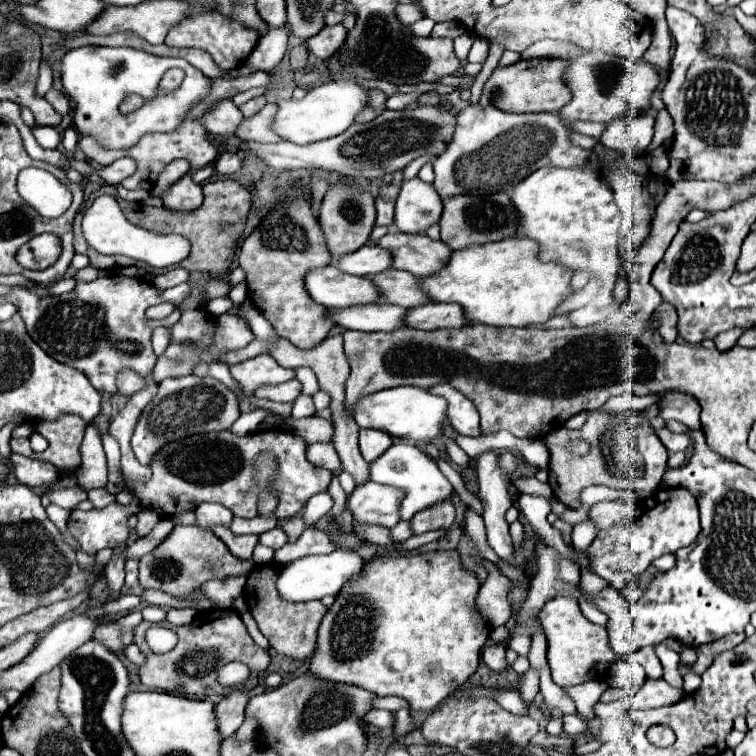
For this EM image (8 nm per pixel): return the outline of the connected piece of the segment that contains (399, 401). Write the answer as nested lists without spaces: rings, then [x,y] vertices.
[[[393,387],[371,393],[363,397],[353,411],[353,419],[359,427],[371,427],[389,433],[391,437],[403,437],[411,443],[427,443],[443,433],[443,425],[447,419],[447,399],[433,395],[421,387]]]

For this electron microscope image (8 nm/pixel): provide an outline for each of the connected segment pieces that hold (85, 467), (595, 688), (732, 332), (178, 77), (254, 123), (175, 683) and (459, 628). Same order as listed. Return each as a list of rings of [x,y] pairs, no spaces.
[[[93,423],[85,429],[85,437],[81,441],[79,453],[81,453],[81,467],[75,471],[77,483],[83,489],[105,487],[107,485],[105,451],[103,451],[103,443],[101,443],[99,433],[93,427]]]
[[[589,680],[581,683],[581,685],[563,687],[566,693],[573,697],[573,701],[577,703],[577,713],[581,717],[595,717],[593,713],[593,705],[599,701],[601,693],[608,688],[605,681]]]
[[[729,329],[729,331],[725,331],[725,333],[721,333],[717,339],[715,339],[715,343],[717,343],[717,349],[719,351],[729,351],[735,343],[737,343],[737,339],[741,337],[741,329]]]
[[[173,68],[168,70],[162,77],[159,89],[161,93],[171,92],[177,89],[184,78],[184,72],[180,69]]]
[[[267,103],[255,117],[243,119],[241,129],[237,131],[237,137],[241,141],[259,141],[259,143],[277,143],[277,141],[281,141],[281,137],[271,129],[275,113],[277,113],[277,105]]]
[[[209,609],[209,611],[199,611],[195,619],[189,625],[175,627],[169,623],[163,623],[171,627],[179,641],[177,645],[165,653],[165,655],[155,655],[149,645],[145,643],[145,631],[151,627],[149,621],[141,621],[135,631],[133,631],[133,641],[141,651],[147,653],[147,663],[139,669],[141,683],[147,685],[149,689],[155,691],[165,691],[171,695],[185,695],[185,697],[215,697],[215,695],[227,695],[229,687],[223,687],[217,683],[217,671],[229,663],[229,661],[241,661],[249,667],[249,683],[253,685],[257,681],[259,671],[265,671],[271,663],[269,651],[263,651],[261,647],[255,645],[255,641],[249,637],[241,617],[233,609]]]
[[[455,549],[433,551],[433,553],[418,554],[415,557],[387,555],[387,557],[377,557],[375,561],[367,561],[363,573],[353,577],[353,581],[349,581],[349,585],[345,585],[345,589],[341,589],[341,595],[335,595],[335,603],[325,613],[325,617],[323,617],[323,621],[319,625],[317,649],[315,649],[315,655],[311,659],[311,673],[321,677],[321,679],[327,679],[327,681],[361,685],[363,689],[369,689],[369,691],[373,691],[377,695],[397,695],[397,697],[403,697],[403,699],[409,701],[411,711],[433,711],[437,705],[443,703],[445,697],[449,697],[455,689],[459,689],[477,671],[481,649],[485,647],[485,643],[489,639],[491,627],[479,615],[477,605],[475,605],[477,591],[479,591],[479,581],[475,579],[475,575],[471,571],[463,569],[459,553]]]

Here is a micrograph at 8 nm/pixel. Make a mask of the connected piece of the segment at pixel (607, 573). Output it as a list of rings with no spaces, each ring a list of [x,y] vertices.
[[[683,487],[661,489],[645,503],[641,503],[633,517],[625,517],[623,523],[597,533],[587,551],[591,569],[618,591],[625,587],[635,587],[637,577],[651,565],[653,559],[663,553],[673,553],[679,547],[691,545],[699,531],[699,509],[695,497]]]

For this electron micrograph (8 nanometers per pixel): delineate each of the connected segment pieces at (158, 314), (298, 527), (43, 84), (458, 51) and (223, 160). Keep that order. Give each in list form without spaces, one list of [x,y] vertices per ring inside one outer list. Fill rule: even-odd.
[[[161,303],[154,307],[148,308],[146,311],[146,316],[149,319],[162,319],[167,315],[170,315],[175,309],[176,306],[172,303]]]
[[[293,517],[283,523],[282,529],[287,534],[288,542],[295,542],[299,539],[299,535],[302,534],[306,527],[302,517]]]
[[[43,59],[41,61],[41,69],[39,69],[39,79],[37,79],[37,95],[45,95],[53,85],[53,71],[51,71],[51,65]]]
[[[465,33],[465,35],[461,35],[461,37],[455,39],[455,55],[457,55],[457,59],[459,59],[461,63],[467,61],[467,53],[469,53],[473,41],[475,41],[473,33]]]
[[[225,151],[219,159],[217,159],[217,173],[219,175],[229,175],[229,173],[235,173],[243,167],[243,159],[237,155],[237,153],[231,153],[231,151]]]

